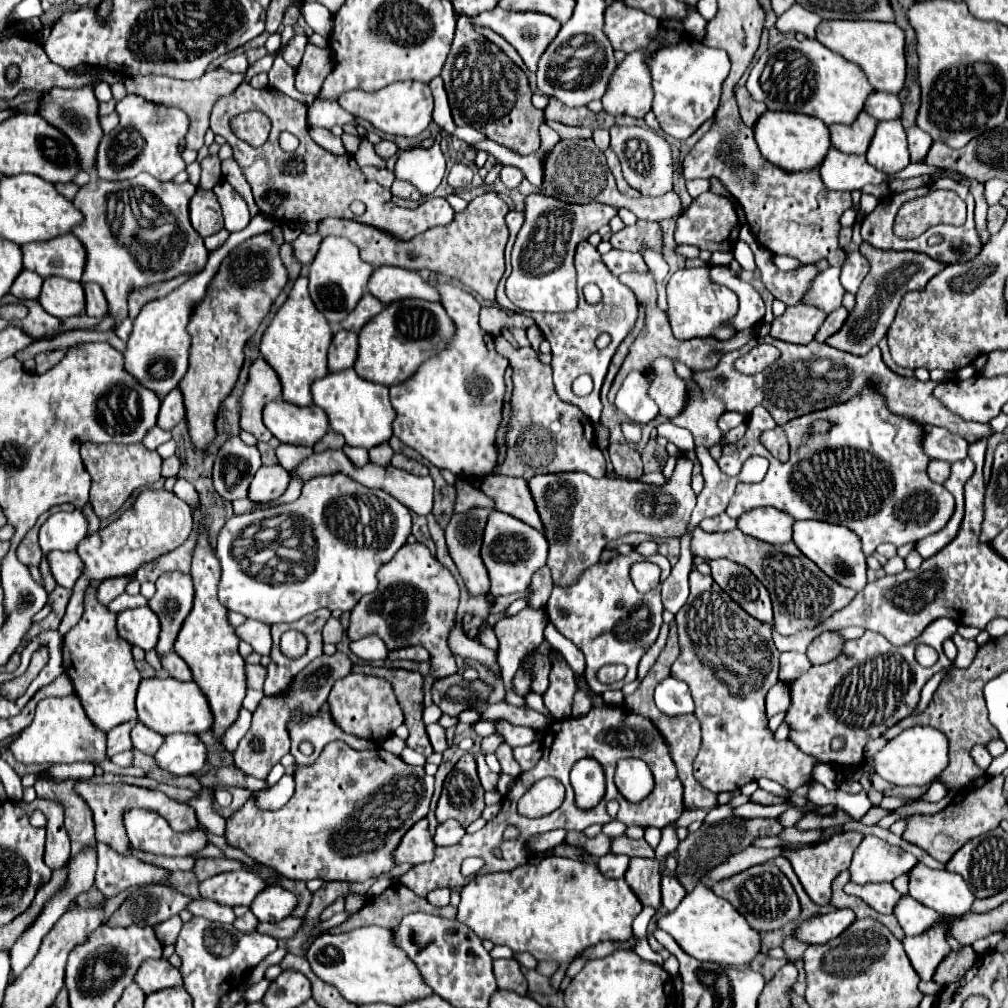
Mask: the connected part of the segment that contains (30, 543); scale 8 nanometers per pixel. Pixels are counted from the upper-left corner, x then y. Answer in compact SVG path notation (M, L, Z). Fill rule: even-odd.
M64 504L64 506L56 506L56 508L48 510L48 512L44 512L44 514L36 520L36 524L26 532L26 536L22 538L22 542L20 542L18 548L16 548L16 556L18 556L18 560L20 560L22 564L26 564L26 566L38 566L38 564L40 564L42 550L40 550L40 546L38 546L38 530L40 530L40 526L42 526L54 512L60 512L60 510L72 512L74 506Z

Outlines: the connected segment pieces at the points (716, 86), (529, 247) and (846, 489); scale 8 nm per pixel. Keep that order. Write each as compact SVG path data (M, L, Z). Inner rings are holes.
M686 36L680 44L664 46L654 56L650 56L650 70L654 78L652 112L668 136L686 140L718 110L722 84L730 72L730 60L724 50L708 48L702 42Z
M532 192L524 200L524 224L512 246L512 274L506 280L506 296L520 310L566 312L576 310L574 254L582 240L608 224L618 210L606 204L568 204L544 192Z
M872 382L866 384L864 390L860 390L860 394L856 394L856 398L850 398L848 402L830 406L826 410L810 412L800 418L794 418L792 422L786 422L782 426L790 440L790 460L786 464L778 462L772 454L768 454L768 450L760 442L760 434L774 426L776 426L774 418L752 418L752 426L746 430L744 438L736 444L726 444L722 448L722 458L718 460L718 466L728 476L738 476L744 462L750 456L764 456L770 460L768 474L762 482L736 486L736 494L732 496L726 508L726 514L730 518L740 518L740 514L760 506L774 506L778 510L792 514L796 520L824 520L832 524L842 524L860 536L866 556L870 556L876 550L876 546L882 542L890 542L894 546L906 542L918 542L942 530L952 518L954 496L942 484L932 482L928 476L930 458L926 456L922 446L924 424L914 418L906 418L890 412L888 400L880 390L876 390L876 386L872 386ZM818 418L832 420L834 428L828 434L806 438L804 434L806 428Z

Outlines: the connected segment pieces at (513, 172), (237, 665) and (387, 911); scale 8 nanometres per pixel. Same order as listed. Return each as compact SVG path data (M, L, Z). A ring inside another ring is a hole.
M504 166L502 172L500 172L500 180L504 182L504 186L516 188L524 180L524 172L516 166Z
M198 504L194 510L194 530L198 540L192 552L192 568L190 568L196 596L194 596L194 608L176 636L174 650L190 666L194 682L206 694L214 714L212 730L216 738L220 738L220 734L224 734L224 730L236 720L236 714L242 708L242 700L246 694L246 674L244 674L244 660L238 654L240 638L236 636L236 628L228 622L228 608L224 608L216 598L216 588L220 580L220 562L216 558L214 548L210 546L204 518L206 514L202 510L202 504Z
M394 884L388 890L384 890L380 896L372 896L368 900L370 902L366 902L362 910L354 912L346 922L332 928L332 932L348 932L366 924L378 924L382 928L396 930L400 920L410 912L426 912L450 920L456 918L456 908L432 906L426 898L412 894L412 890L400 884Z

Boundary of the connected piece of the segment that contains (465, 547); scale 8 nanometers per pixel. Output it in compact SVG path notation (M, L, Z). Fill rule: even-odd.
M468 510L464 514L454 514L446 528L450 556L472 598L486 596L490 590L488 572L480 562L480 538L488 514L488 510Z

